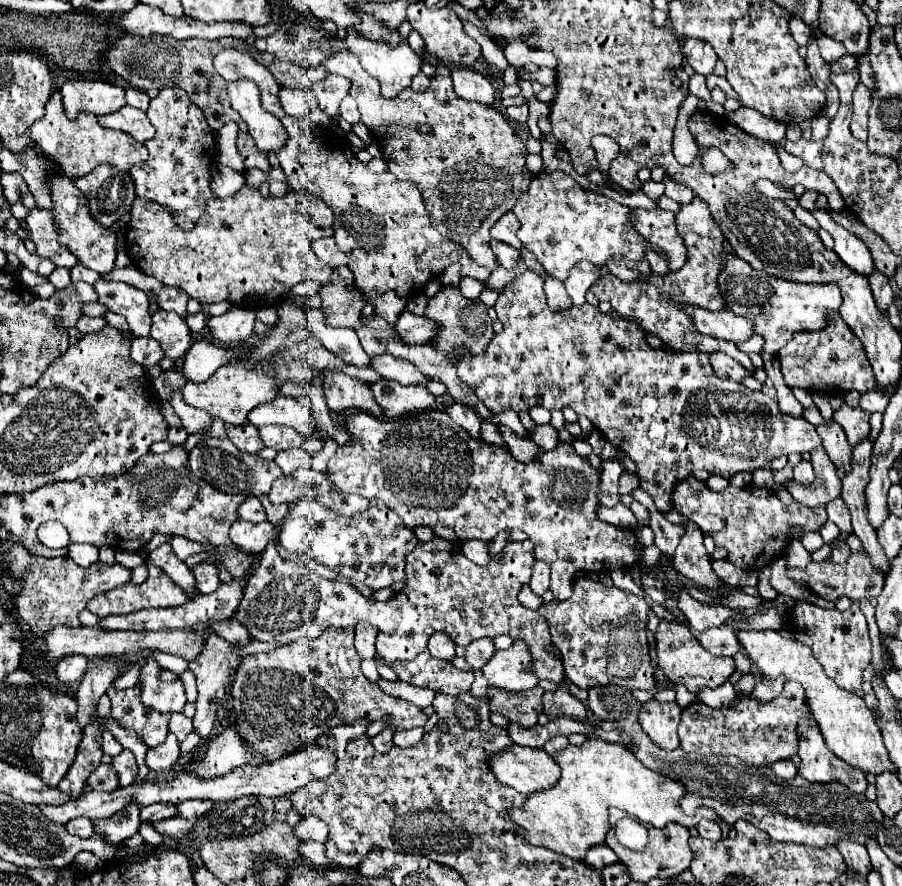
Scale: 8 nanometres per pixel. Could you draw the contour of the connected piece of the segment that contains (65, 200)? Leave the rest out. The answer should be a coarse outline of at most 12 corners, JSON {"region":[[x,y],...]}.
{"region":[[49,178],[53,216],[85,268],[109,274],[117,234],[71,180]]}

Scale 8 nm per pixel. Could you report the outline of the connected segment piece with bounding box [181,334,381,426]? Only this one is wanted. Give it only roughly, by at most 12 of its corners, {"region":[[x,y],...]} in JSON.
{"region":[[313,334],[267,362],[237,346],[183,400],[229,426],[277,398],[287,380],[305,384],[329,366],[373,384],[369,368],[345,366]]}

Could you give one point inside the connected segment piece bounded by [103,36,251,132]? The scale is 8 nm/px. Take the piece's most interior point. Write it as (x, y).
(158, 62)

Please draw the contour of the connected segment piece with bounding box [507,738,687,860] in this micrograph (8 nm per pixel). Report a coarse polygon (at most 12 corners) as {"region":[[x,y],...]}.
{"region":[[587,738],[559,782],[507,810],[529,844],[581,860],[609,808],[683,824],[683,784]]}

